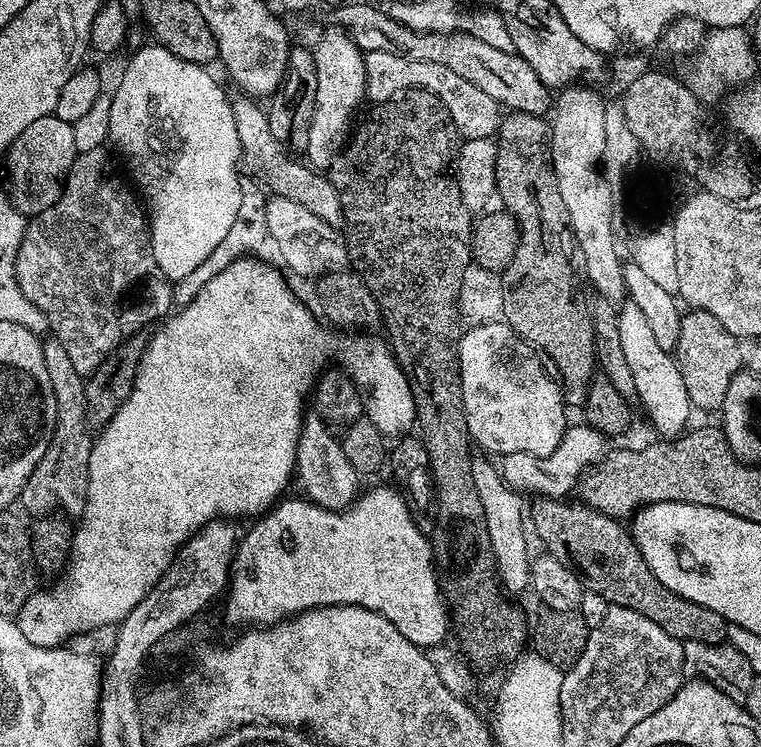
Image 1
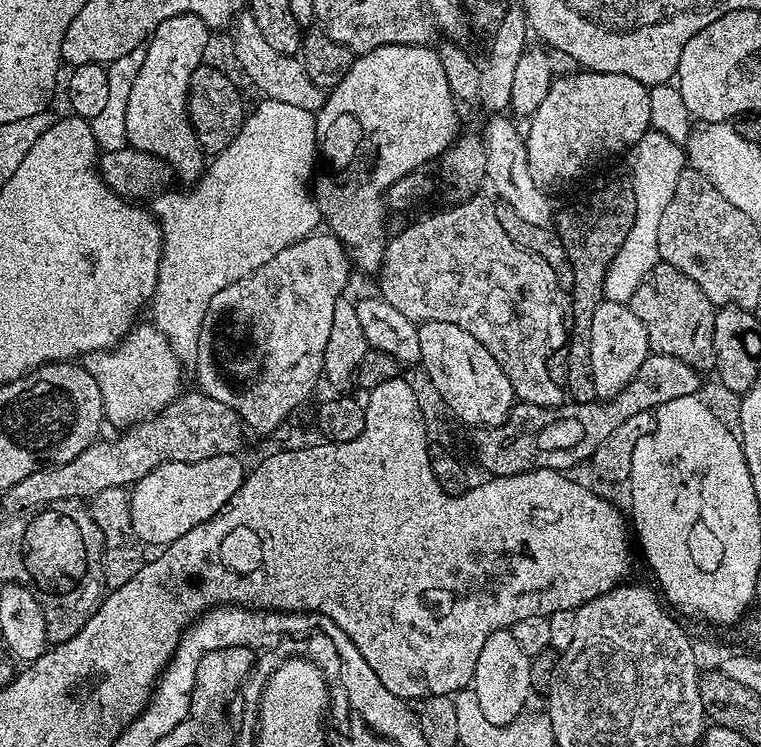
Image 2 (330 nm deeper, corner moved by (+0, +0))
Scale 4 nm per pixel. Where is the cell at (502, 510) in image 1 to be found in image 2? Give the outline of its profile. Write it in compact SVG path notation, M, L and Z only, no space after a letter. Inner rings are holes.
M502 628L490 634L490 638L486 638L478 654L478 662L470 685L472 692L475 693L478 710L485 715L486 721L492 722L494 726L502 726L514 722L525 711L524 703L527 702L528 696L533 695L530 686L531 665L531 659L522 654L511 630Z

